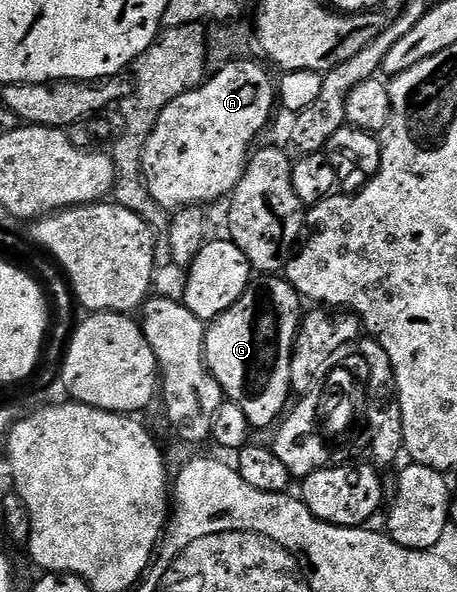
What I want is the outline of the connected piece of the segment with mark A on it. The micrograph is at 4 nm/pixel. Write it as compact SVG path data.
M244 59L238 62L237 67L223 67L218 70L219 74L215 78L212 76L200 85L199 88L189 91L180 98L173 99L167 107L160 113L157 119L155 130L152 131L150 139L148 139L147 149L144 151L143 157L143 177L153 199L168 211L178 211L188 207L207 207L210 206L210 201L219 201L230 198L236 187L241 183L244 174L249 166L249 158L252 156L253 148L251 144L255 141L255 136L262 131L267 125L267 120L271 117L271 112L274 111L275 105L277 109L277 81L276 78L271 78L267 74L268 66L266 64L258 65L254 59Z

